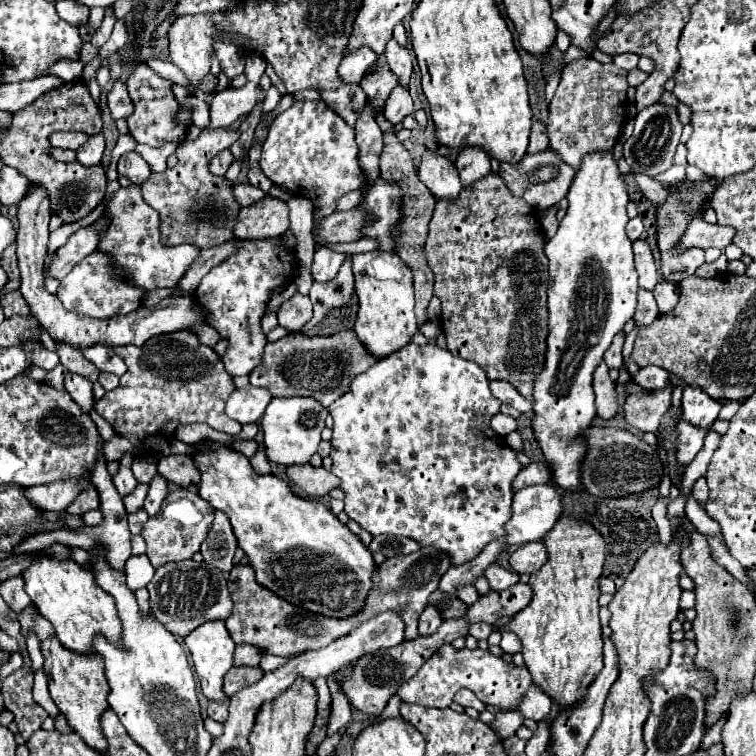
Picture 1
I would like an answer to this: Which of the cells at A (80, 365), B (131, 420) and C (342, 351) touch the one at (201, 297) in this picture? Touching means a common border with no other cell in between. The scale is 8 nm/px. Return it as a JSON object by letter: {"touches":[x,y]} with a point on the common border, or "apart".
{"A":"apart","B":{"touches":[225,368]},"C":{"touches":[260,359]}}

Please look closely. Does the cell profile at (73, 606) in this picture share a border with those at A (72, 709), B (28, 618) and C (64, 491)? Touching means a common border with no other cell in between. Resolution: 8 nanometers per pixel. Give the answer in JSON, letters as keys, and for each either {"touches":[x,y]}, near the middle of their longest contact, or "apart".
{"A":{"touches":[71,648]},"B":{"touches":[44,618]},"C":"apart"}

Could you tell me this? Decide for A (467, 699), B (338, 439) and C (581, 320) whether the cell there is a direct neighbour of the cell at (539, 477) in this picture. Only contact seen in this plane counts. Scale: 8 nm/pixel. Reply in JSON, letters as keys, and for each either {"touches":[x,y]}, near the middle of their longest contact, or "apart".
{"A":"apart","B":{"touches":[513,480]},"C":{"touches":[550,470]}}

